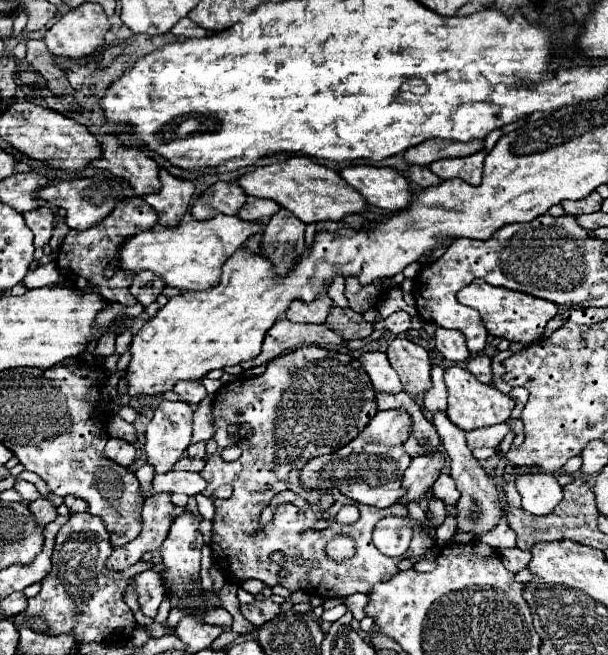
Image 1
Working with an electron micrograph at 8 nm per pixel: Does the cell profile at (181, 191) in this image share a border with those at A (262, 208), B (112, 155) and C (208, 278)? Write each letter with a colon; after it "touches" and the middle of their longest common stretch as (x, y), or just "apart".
A: apart
B: touches (159, 182)
C: touches (173, 225)

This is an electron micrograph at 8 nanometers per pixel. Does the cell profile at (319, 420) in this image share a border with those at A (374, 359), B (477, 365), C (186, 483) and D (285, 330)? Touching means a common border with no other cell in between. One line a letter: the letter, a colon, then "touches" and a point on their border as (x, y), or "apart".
A: touches (367, 375)
B: apart
C: touches (204, 479)
D: touches (303, 346)

